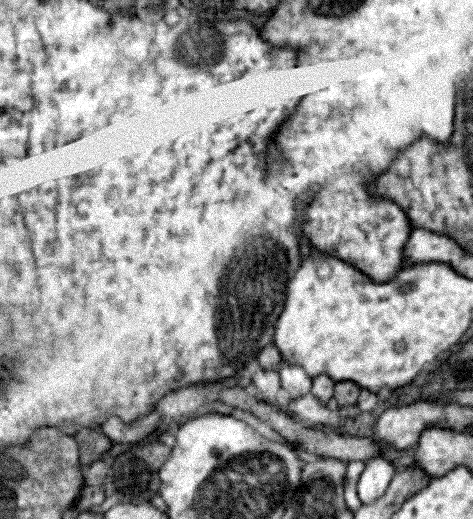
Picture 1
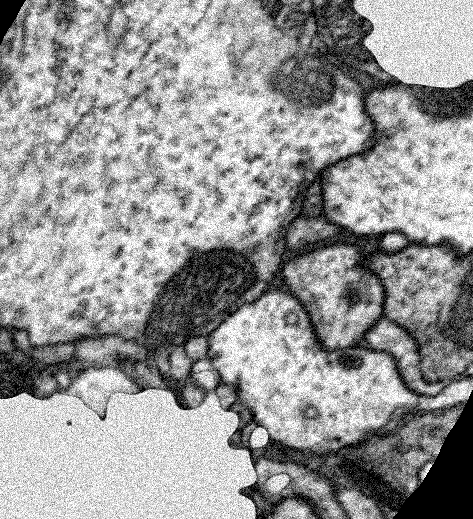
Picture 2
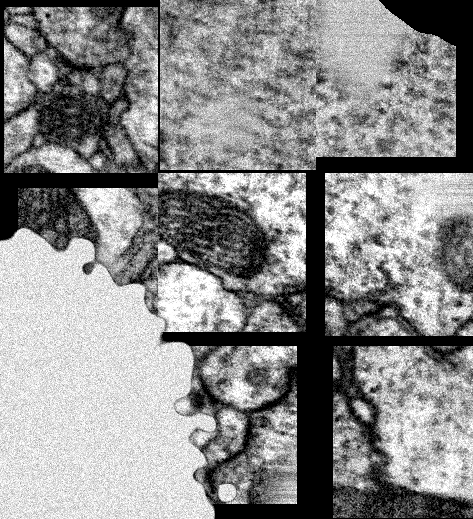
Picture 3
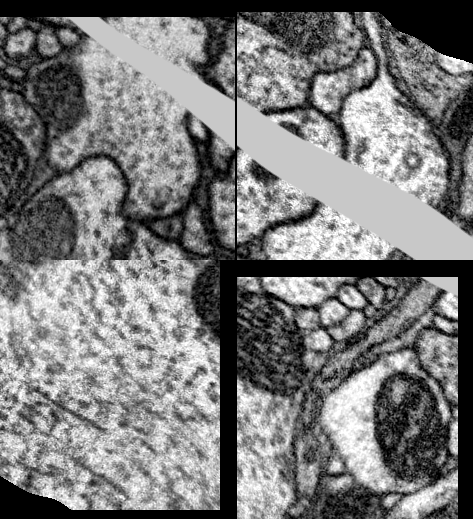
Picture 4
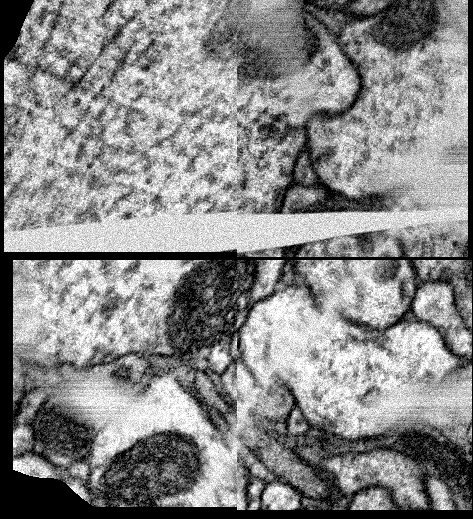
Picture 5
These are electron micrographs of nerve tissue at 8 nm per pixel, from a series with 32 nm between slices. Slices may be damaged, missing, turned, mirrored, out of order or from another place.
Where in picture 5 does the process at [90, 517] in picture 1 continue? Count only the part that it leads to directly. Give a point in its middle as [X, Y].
[19, 440]

